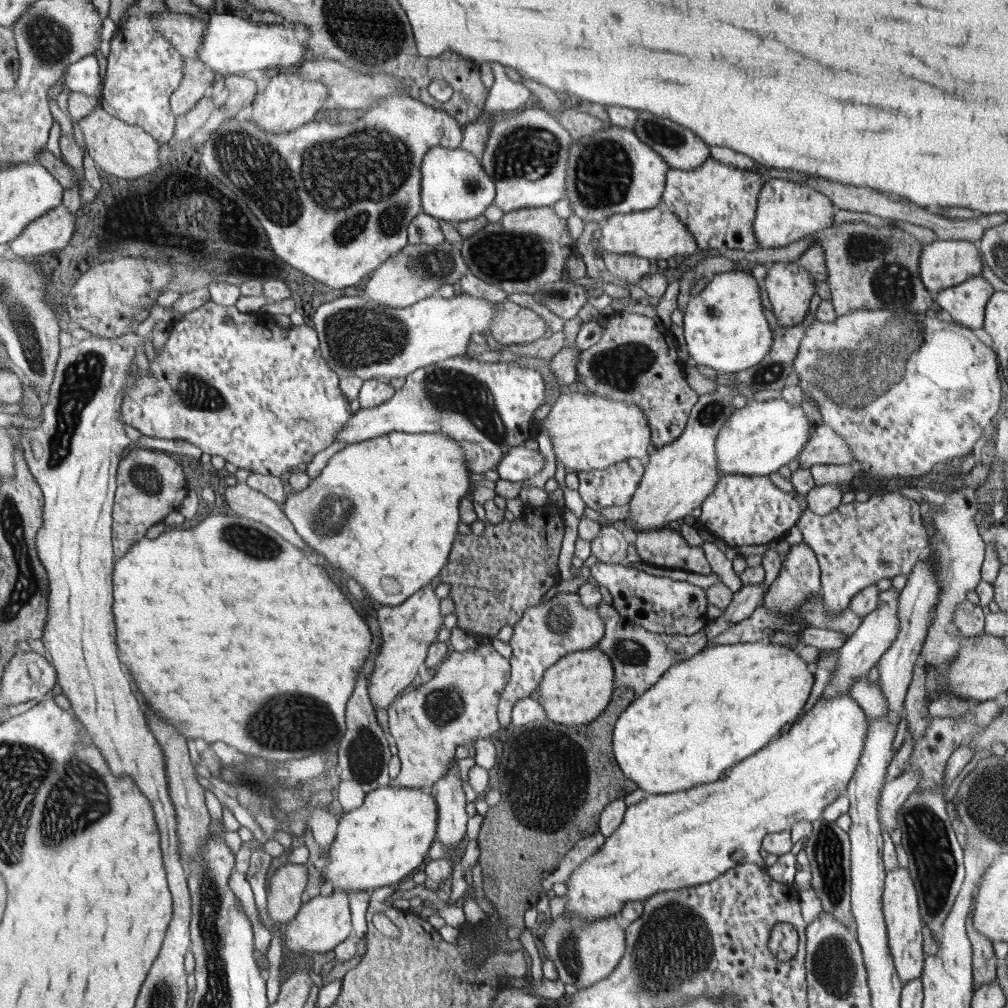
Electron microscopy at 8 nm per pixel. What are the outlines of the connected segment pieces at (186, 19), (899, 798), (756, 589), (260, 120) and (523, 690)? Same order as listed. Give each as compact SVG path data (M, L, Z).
M170 11L153 14L152 21L154 31L178 50L182 57L199 60L201 35L208 25L204 18Z
M909 770L886 782L881 788L877 817L883 832L891 832L894 828L899 828L898 819L896 819L898 808L916 790L918 781L920 781L920 772Z
M759 584L744 585L740 591L733 594L730 607L723 611L724 618L734 625L746 620L756 608L761 606L766 592L767 589Z
M280 74L268 82L251 102L252 124L274 134L292 132L303 124L313 121L323 104L328 104L328 88L319 81L305 81L298 74Z
M577 592L555 595L548 601L541 600L536 606L526 608L522 618L513 626L513 635L509 642L513 650L509 658L513 662L513 671L498 701L498 720L502 729L512 727L514 703L538 691L542 675L548 667L554 666L554 663L572 652L589 650L596 646L602 635L606 634L605 630L606 624L602 622L598 608L586 608Z

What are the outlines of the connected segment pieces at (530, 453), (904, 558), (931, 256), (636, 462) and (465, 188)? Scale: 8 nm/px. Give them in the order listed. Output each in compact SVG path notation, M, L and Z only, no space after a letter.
M514 446L507 450L505 456L495 466L500 479L510 482L528 480L540 473L544 467L544 458L540 450L536 452L526 446Z
M898 491L887 492L880 496L872 495L865 502L852 501L840 504L835 510L826 515L816 515L807 509L796 522L800 529L803 542L810 546L818 558L821 570L821 597L824 598L824 614L838 616L850 606L850 599L867 587L876 585L885 578L909 574L928 547L928 531L921 520L918 503L910 497L902 496Z
M942 240L925 244L920 253L920 280L924 288L935 297L942 289L953 287L970 279L970 277L982 275L982 254L978 244L969 241Z
M634 458L612 464L610 467L603 468L603 470L591 469L587 472L578 473L580 498L584 500L586 507L595 511L627 505L642 479L644 464L645 460Z
M436 145L422 159L422 213L455 224L474 219L497 198L497 185L474 153L461 147L449 149Z

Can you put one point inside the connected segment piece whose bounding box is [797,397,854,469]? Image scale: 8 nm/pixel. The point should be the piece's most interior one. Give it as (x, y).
(824, 447)

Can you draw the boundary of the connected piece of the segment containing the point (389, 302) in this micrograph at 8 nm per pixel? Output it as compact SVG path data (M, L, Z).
M445 241L436 246L408 242L404 249L393 256L374 271L374 275L364 284L364 296L378 304L390 308L404 308L424 298L438 294L442 285L457 285L462 276L470 272L462 259L459 245Z

